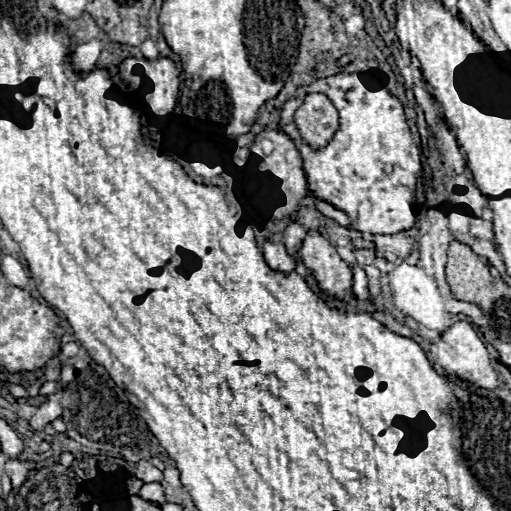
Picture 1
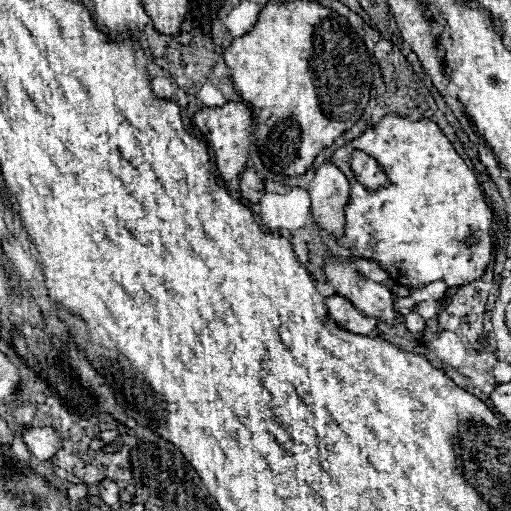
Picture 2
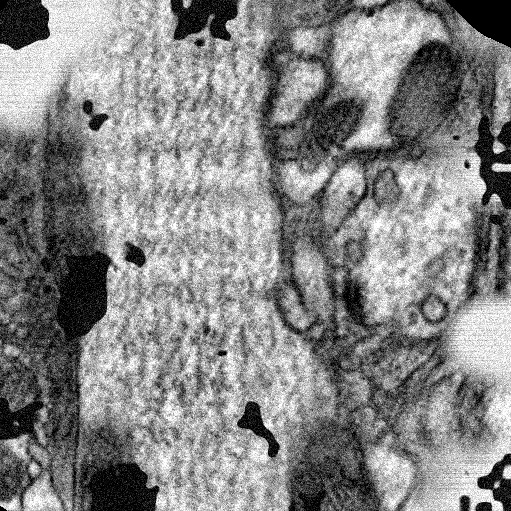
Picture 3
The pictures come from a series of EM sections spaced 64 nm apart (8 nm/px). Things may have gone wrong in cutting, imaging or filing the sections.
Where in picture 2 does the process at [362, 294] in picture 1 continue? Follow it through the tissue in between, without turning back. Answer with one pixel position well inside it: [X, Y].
[415, 323]

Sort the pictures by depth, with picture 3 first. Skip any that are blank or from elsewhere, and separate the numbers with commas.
3, 2, 1

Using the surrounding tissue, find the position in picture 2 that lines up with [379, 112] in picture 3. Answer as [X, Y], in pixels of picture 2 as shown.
[314, 105]

